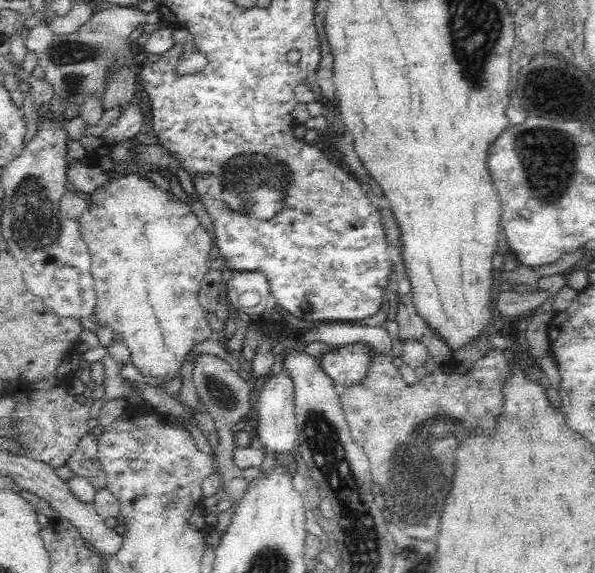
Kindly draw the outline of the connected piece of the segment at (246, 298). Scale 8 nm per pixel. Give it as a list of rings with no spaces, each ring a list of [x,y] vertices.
[[[233,271],[226,275],[225,283],[226,295],[236,312],[244,312],[255,321],[266,316],[264,305],[271,292],[262,271]]]

